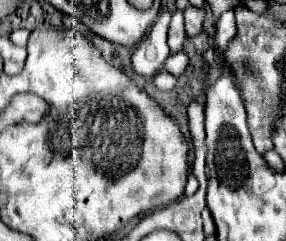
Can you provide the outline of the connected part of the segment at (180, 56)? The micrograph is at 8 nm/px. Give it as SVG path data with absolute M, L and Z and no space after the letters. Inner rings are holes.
M174 53L174 55L170 55L168 61L166 61L166 65L164 65L164 69L168 73L172 73L174 77L180 77L186 67L188 67L188 55L186 53Z

